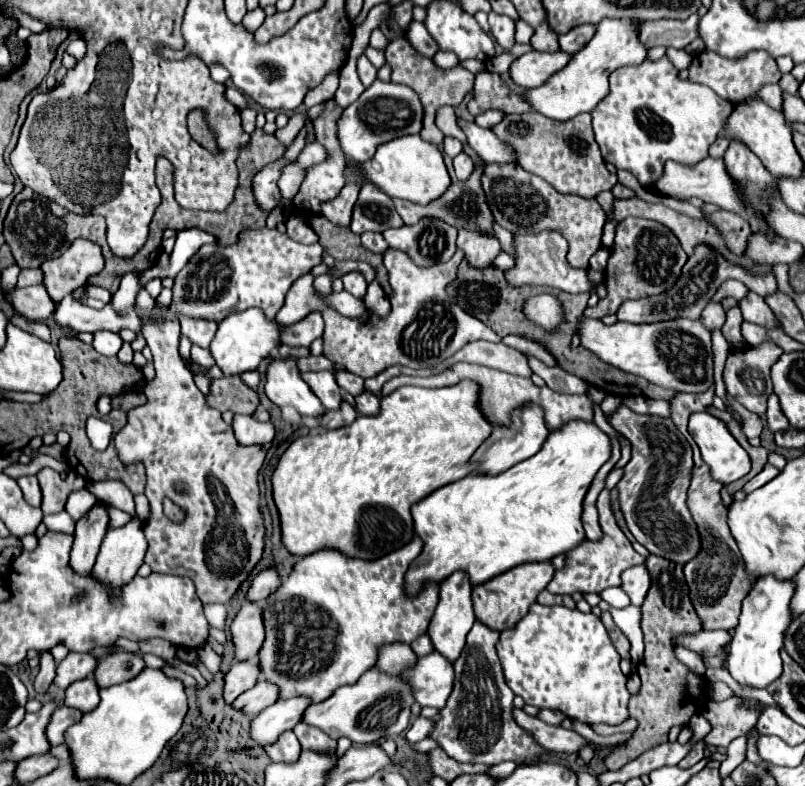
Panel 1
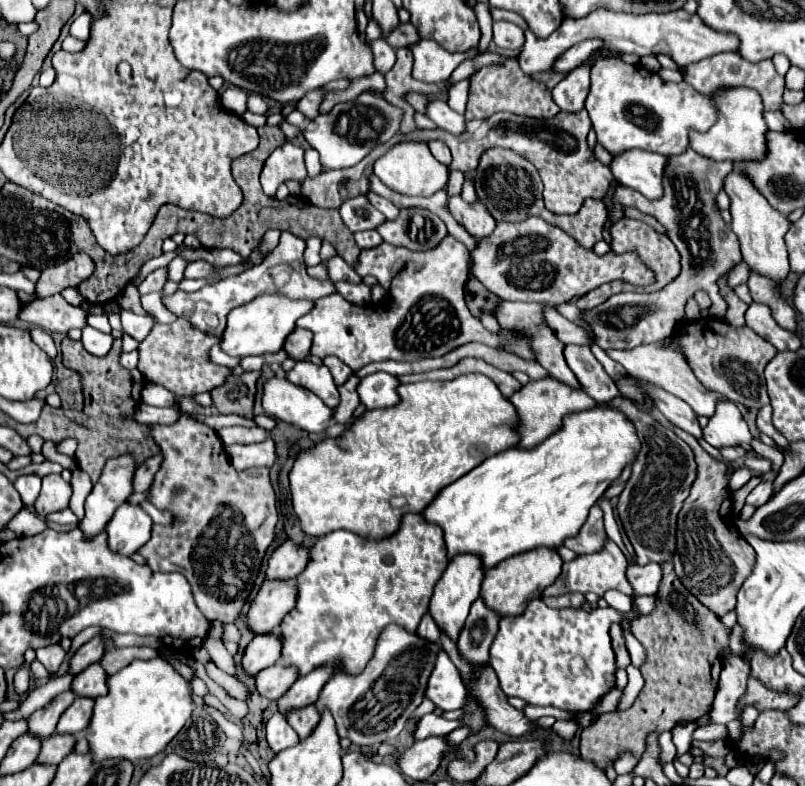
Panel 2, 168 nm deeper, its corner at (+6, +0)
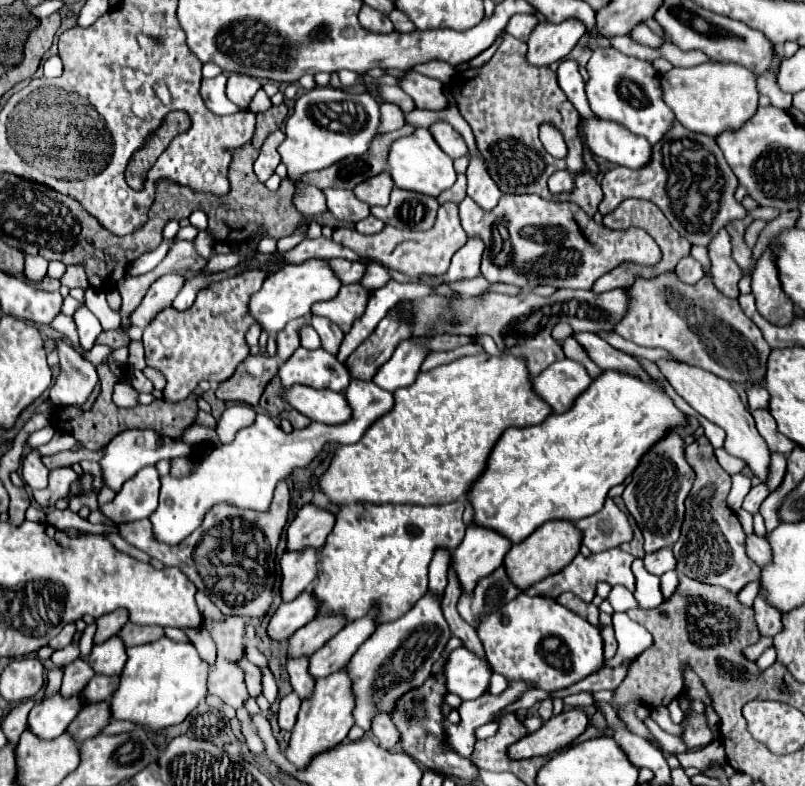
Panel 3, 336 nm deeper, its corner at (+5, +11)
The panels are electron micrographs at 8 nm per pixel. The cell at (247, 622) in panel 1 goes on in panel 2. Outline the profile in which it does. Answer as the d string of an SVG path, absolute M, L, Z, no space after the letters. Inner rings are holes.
M266 580L256 598L250 602L250 610L246 614L246 626L252 634L270 634L294 608L296 586L294 580Z

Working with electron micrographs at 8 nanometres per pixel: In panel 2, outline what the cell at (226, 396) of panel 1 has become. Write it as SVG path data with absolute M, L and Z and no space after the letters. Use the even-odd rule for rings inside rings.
M244 372L240 376L230 374L222 386L210 392L214 408L220 414L240 414L244 418L252 418L258 376L260 372Z

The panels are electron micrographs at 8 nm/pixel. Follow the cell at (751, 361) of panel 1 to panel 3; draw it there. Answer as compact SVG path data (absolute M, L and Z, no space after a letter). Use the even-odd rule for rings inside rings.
M667 271L653 279L635 277L625 291L629 295L629 309L613 329L623 339L641 347L667 349L679 361L711 371L731 383L749 385L763 381L771 347L759 327L743 313L739 301L719 293L709 277L687 285L675 271Z

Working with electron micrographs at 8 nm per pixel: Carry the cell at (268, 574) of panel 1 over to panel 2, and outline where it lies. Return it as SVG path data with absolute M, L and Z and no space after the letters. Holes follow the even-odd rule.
M284 542L274 550L266 568L266 580L288 580L296 578L308 562L308 550L292 542Z

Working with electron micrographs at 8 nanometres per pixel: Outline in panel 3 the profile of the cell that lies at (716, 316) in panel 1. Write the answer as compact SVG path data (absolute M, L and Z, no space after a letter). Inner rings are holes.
M691 255L683 257L683 259L677 263L675 271L677 271L677 275L679 275L681 279L685 279L685 283L697 283L697 281L703 277L703 267L701 267L701 263L695 261Z

